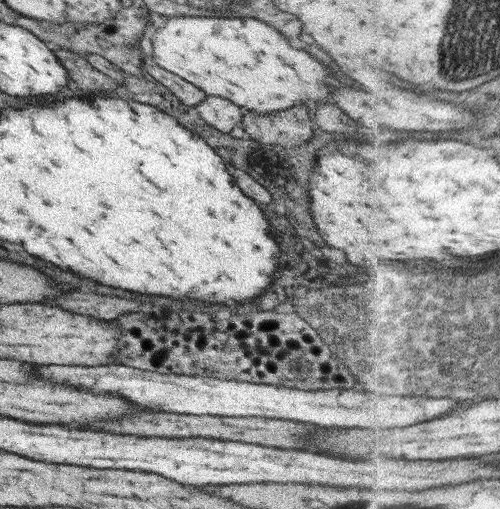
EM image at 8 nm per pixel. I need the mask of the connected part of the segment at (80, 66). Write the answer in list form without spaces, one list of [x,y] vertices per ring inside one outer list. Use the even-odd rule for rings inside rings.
[[[56,47],[53,49],[63,67],[68,69],[70,79],[84,92],[113,91],[118,87],[115,79],[95,69],[82,55]]]

